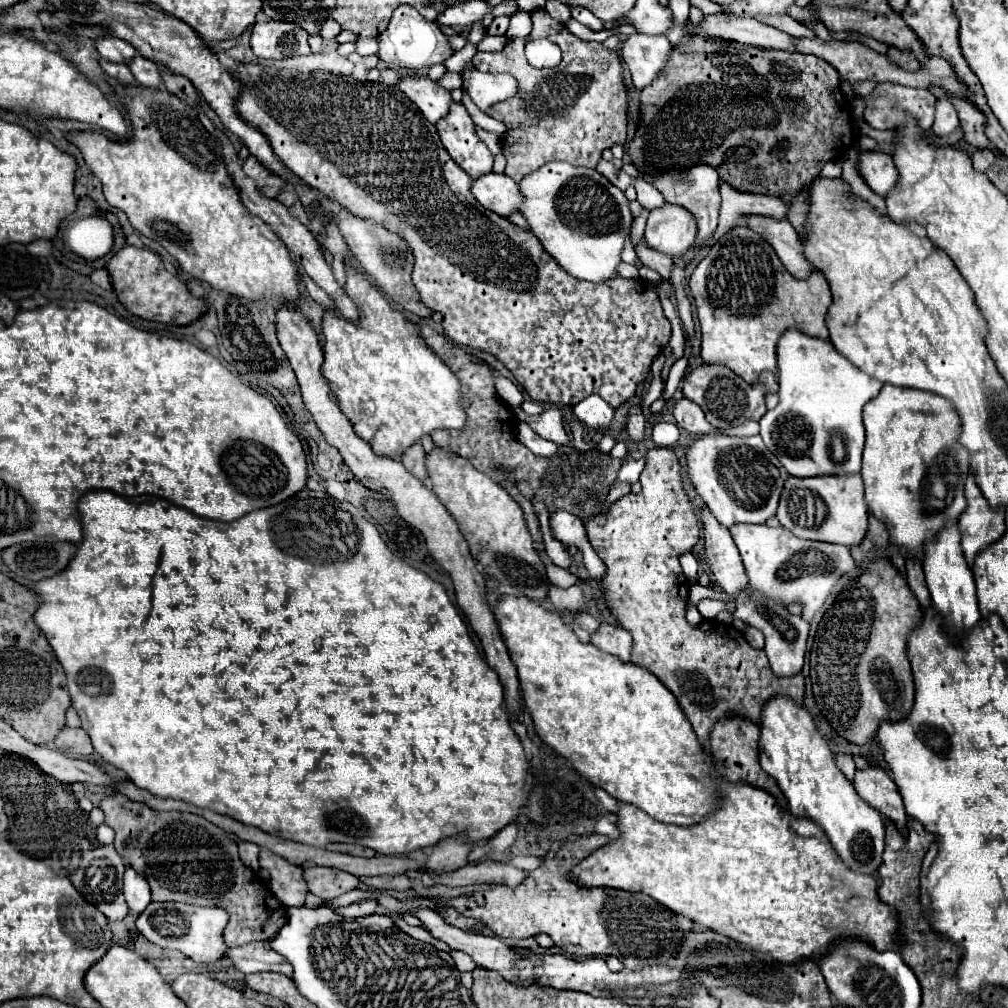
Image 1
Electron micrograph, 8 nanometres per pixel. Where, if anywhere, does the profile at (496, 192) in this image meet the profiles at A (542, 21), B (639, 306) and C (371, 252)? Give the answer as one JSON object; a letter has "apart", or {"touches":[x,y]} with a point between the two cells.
{"A":{"touches":[511,178]},"B":{"touches":[483,205]},"C":"apart"}

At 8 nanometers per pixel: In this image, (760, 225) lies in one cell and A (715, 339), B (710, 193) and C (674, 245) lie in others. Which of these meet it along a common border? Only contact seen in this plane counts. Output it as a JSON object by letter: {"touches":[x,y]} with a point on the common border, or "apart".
{"A":{"touches":[777,255]},"B":"apart","C":"apart"}

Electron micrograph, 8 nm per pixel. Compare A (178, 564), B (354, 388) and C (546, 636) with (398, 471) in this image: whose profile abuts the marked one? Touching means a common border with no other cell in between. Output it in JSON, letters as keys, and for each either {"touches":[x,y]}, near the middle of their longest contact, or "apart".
{"A":{"touches":[498,679]},"B":{"touches":[344,413]},"C":{"touches":[506,646]}}

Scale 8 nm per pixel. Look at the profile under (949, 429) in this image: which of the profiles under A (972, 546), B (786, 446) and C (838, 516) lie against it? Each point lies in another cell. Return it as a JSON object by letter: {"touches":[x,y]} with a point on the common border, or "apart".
{"A":{"touches":[964,496]},"B":{"touches":[865,429]},"C":{"touches":[863,492]}}

